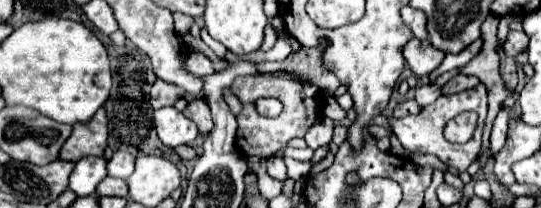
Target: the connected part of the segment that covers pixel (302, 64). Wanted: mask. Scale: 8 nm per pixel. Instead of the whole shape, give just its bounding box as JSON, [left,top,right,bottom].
[258,38,340,96]

